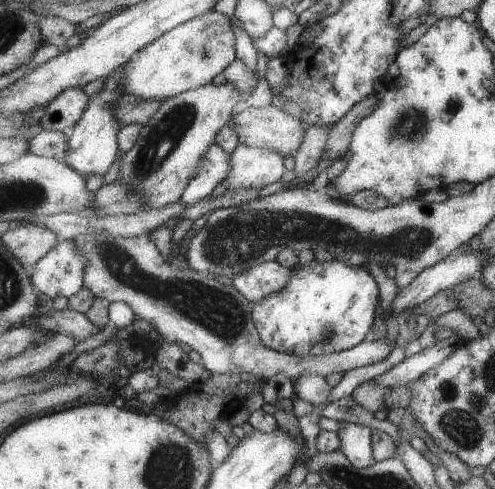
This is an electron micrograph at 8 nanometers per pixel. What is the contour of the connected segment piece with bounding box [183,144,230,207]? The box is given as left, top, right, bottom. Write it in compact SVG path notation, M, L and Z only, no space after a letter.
M213 144L206 153L202 169L198 176L187 186L183 202L185 207L219 192L230 170L230 154L219 144Z

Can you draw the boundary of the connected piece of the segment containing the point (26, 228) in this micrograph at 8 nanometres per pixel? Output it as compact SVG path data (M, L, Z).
M27 223L2 234L9 251L25 266L32 269L62 240L53 230Z

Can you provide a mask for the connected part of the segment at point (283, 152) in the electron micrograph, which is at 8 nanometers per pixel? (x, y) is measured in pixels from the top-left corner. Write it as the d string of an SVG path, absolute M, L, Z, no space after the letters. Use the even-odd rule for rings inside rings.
M272 104L265 108L238 108L232 118L238 143L277 152L281 157L294 157L303 145L307 127L302 120L283 112Z

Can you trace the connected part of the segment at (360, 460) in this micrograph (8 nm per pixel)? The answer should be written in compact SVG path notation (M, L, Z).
M343 423L344 430L339 433L342 439L342 452L356 468L370 468L376 464L374 456L373 430L369 427Z

